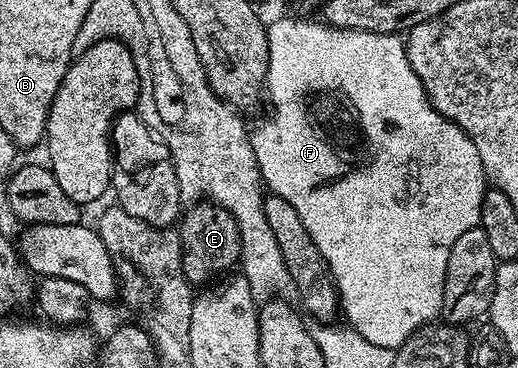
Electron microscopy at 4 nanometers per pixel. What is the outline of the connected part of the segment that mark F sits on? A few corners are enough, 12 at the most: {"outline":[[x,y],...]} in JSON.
{"outline":[[267,25],[259,175],[346,324],[442,314],[489,187],[402,36]]}

